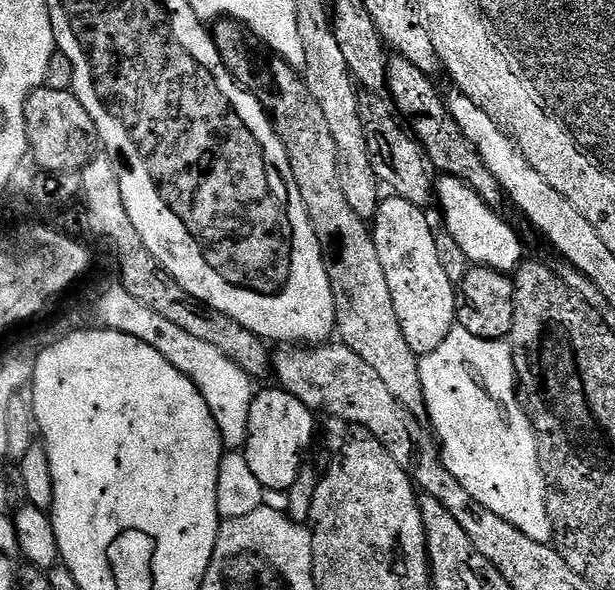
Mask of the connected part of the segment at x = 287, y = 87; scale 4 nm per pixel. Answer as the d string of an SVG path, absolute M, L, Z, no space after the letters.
M218 18L212 23L211 33L213 42L217 45L217 51L221 57L221 63L229 69L231 76L237 81L239 86L244 86L245 89L253 91L253 95L259 100L259 104L263 104L263 108L269 117L273 119L273 127L276 128L277 134L283 140L283 144L289 153L291 160L291 172L295 172L295 184L299 188L299 196L303 196L303 204L309 213L311 220L311 228L315 232L315 236L321 245L321 255L325 257L325 267L329 273L331 280L331 292L335 300L335 312L337 313L337 325L335 327L336 337L346 346L351 348L351 352L355 352L355 356L359 356L359 360L363 360L363 364L371 364L371 368L375 368L375 372L379 375L379 380L383 380L383 384L387 384L387 392L391 392L391 396L395 396L395 400L399 400L399 404L403 404L403 408L407 408L407 412L411 412L416 418L424 419L425 412L425 397L423 396L423 380L419 376L419 368L421 367L419 356L411 348L411 344L407 344L407 336L403 336L403 328L399 328L399 316L395 316L395 304L391 300L391 288L387 288L387 276L383 276L383 264L379 264L379 252L373 243L373 235L370 227L367 225L366 219L361 218L351 208L351 204L347 204L347 196L343 196L343 184L339 184L339 168L337 167L337 157L335 156L335 140L331 140L331 128L327 128L327 119L323 117L323 112L319 108L319 104L315 104L315 100L311 96L311 92L305 87L304 77L299 76L298 71L292 66L288 66L280 56L274 54L260 38L256 38L253 31L247 26L241 25L233 18Z

